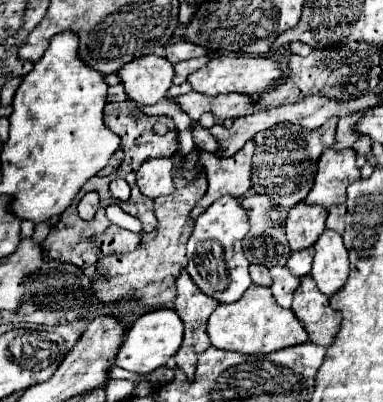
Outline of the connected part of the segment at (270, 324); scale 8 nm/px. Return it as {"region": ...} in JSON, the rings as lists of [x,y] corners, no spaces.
{"region":[[[250,285],[236,303],[230,303],[230,305],[220,303],[214,309],[214,313],[208,319],[208,337],[212,347],[248,353],[248,355],[272,353],[272,351],[308,341],[308,333],[304,325],[296,319],[294,311],[282,309],[272,299],[272,291],[268,287],[258,287],[258,285]]]}

